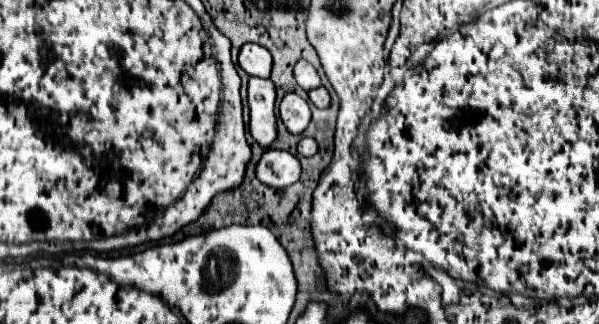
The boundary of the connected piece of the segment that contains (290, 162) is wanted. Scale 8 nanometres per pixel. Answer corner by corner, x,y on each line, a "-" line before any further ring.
268,148
262,154
262,160
256,168
256,176
260,182
272,186
272,188
288,188
294,182
300,180
300,160
298,156
290,154
288,150
276,150

